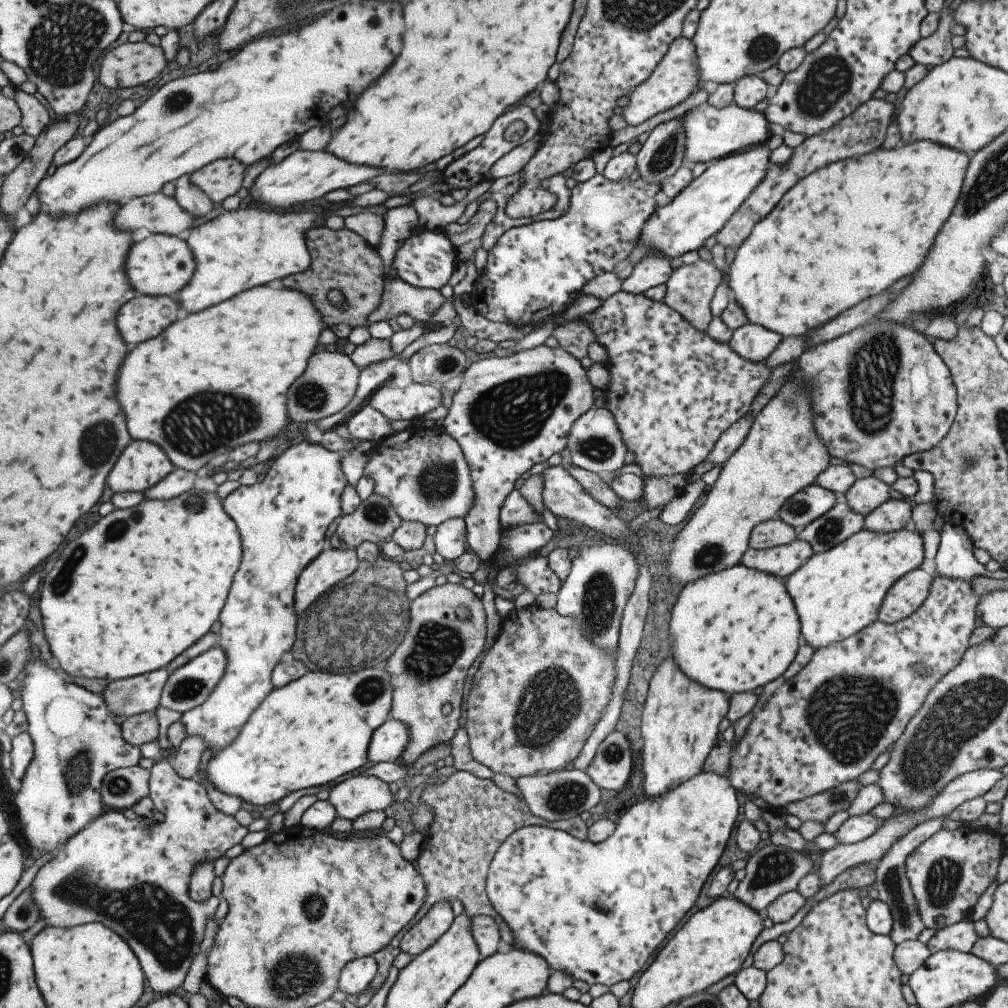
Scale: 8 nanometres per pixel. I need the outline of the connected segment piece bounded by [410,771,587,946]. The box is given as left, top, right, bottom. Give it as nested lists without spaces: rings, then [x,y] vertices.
[[[456,771],[443,784],[429,785],[422,792],[422,803],[432,809],[433,819],[425,832],[415,866],[426,883],[426,896],[410,924],[420,920],[437,902],[458,900],[468,917],[484,915],[494,920],[500,939],[513,946],[509,928],[487,899],[484,885],[487,872],[499,846],[521,828],[542,825],[561,830],[578,840],[586,840],[587,828],[579,816],[547,822],[535,817],[526,803],[512,793],[498,788],[490,779],[479,779],[466,771]]]

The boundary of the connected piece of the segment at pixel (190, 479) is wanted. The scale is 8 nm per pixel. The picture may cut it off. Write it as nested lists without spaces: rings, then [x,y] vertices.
[[[173,468],[160,482],[143,492],[145,499],[168,500],[194,490],[197,477],[193,472]]]

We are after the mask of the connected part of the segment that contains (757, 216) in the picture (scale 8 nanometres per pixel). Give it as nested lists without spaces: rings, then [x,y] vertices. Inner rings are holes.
[[[868,99],[828,130],[806,137],[801,145],[793,149],[791,159],[786,165],[780,167],[770,164],[763,181],[759,182],[750,196],[745,198],[739,209],[735,210],[727,223],[715,234],[717,243],[720,243],[724,248],[727,246],[738,248],[749,235],[751,228],[763,219],[780,202],[783,194],[786,194],[787,190],[790,190],[799,180],[829,164],[856,158],[861,154],[868,154],[880,148],[886,136],[892,112],[892,104],[885,102],[885,100]]]

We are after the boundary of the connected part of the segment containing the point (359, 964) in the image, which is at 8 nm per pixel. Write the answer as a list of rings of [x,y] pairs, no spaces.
[[[370,955],[347,962],[340,971],[337,990],[347,994],[360,994],[366,990],[377,973],[377,964]]]

